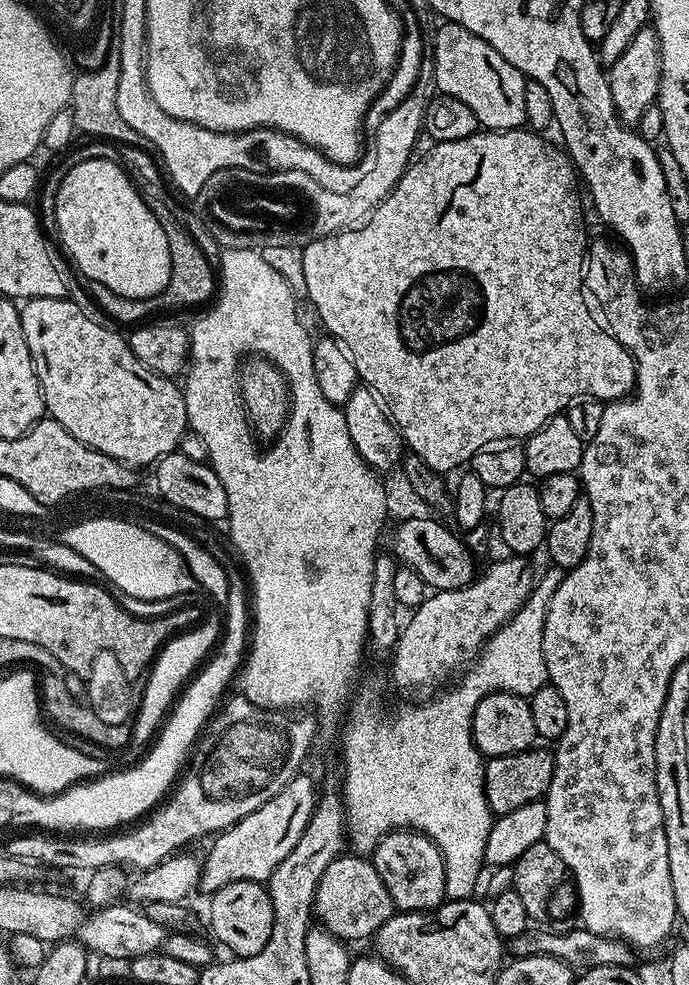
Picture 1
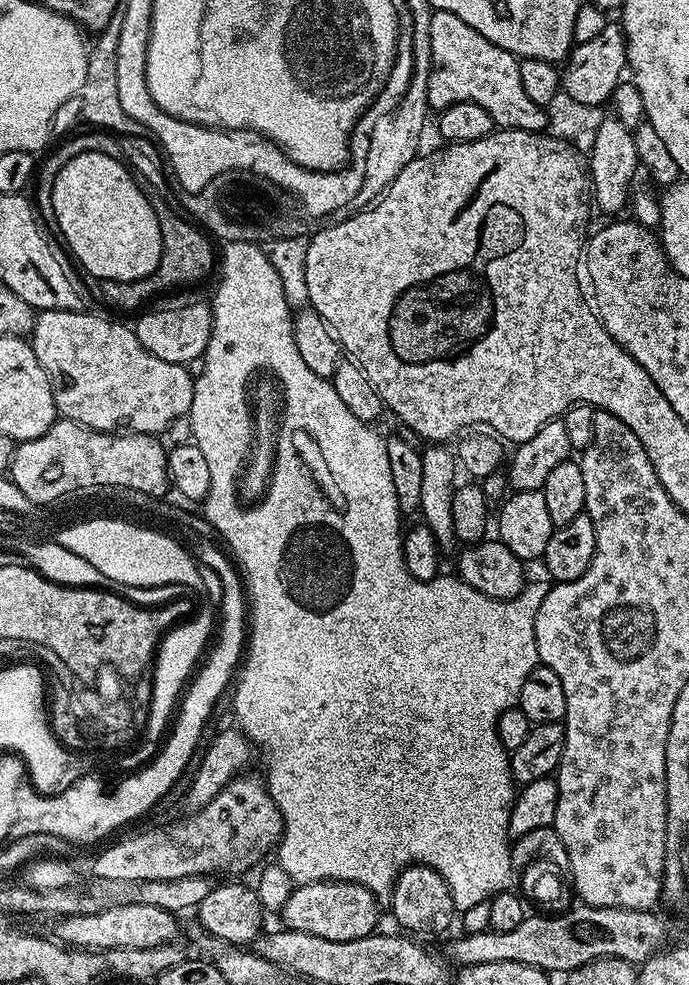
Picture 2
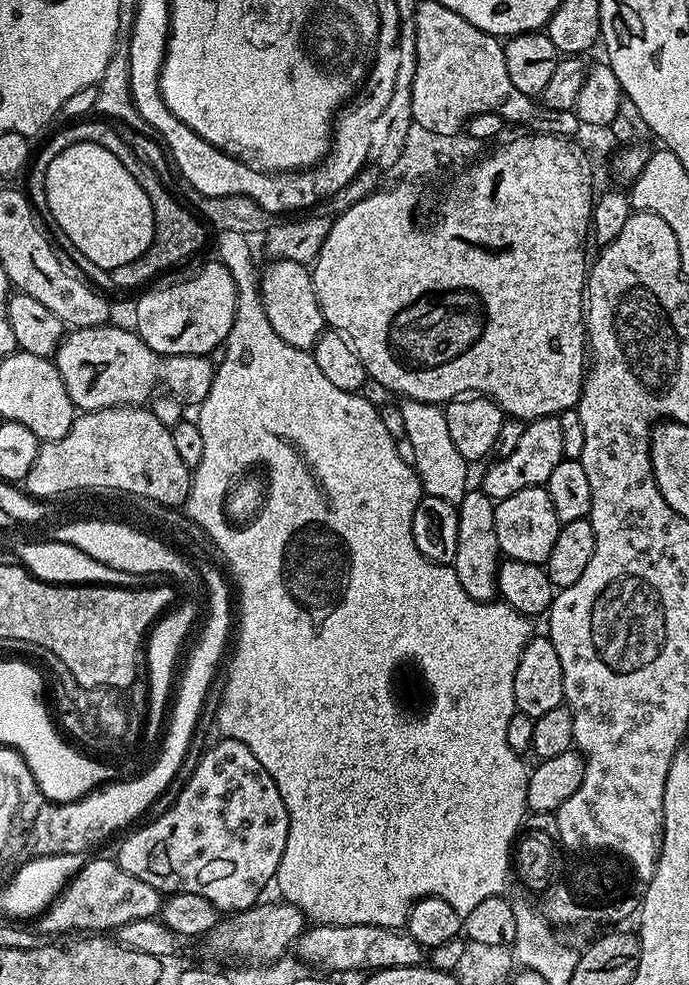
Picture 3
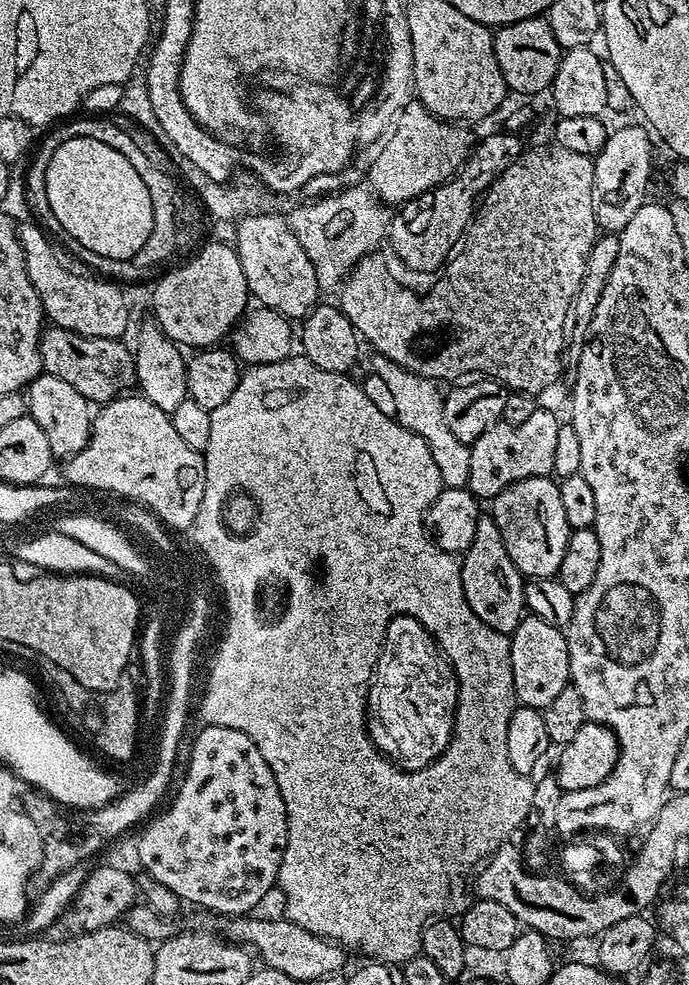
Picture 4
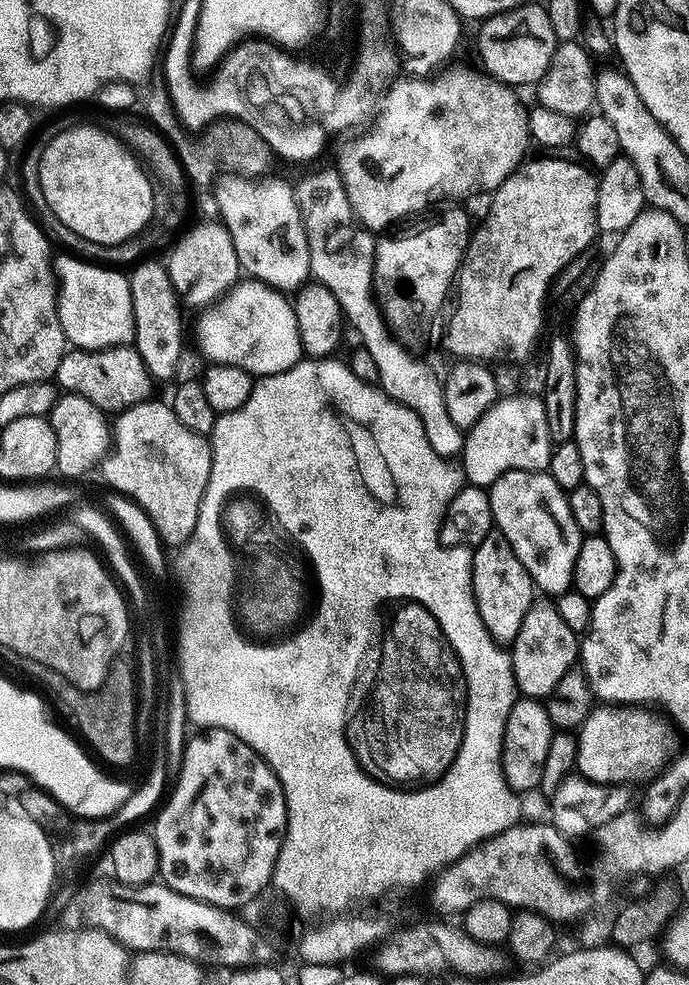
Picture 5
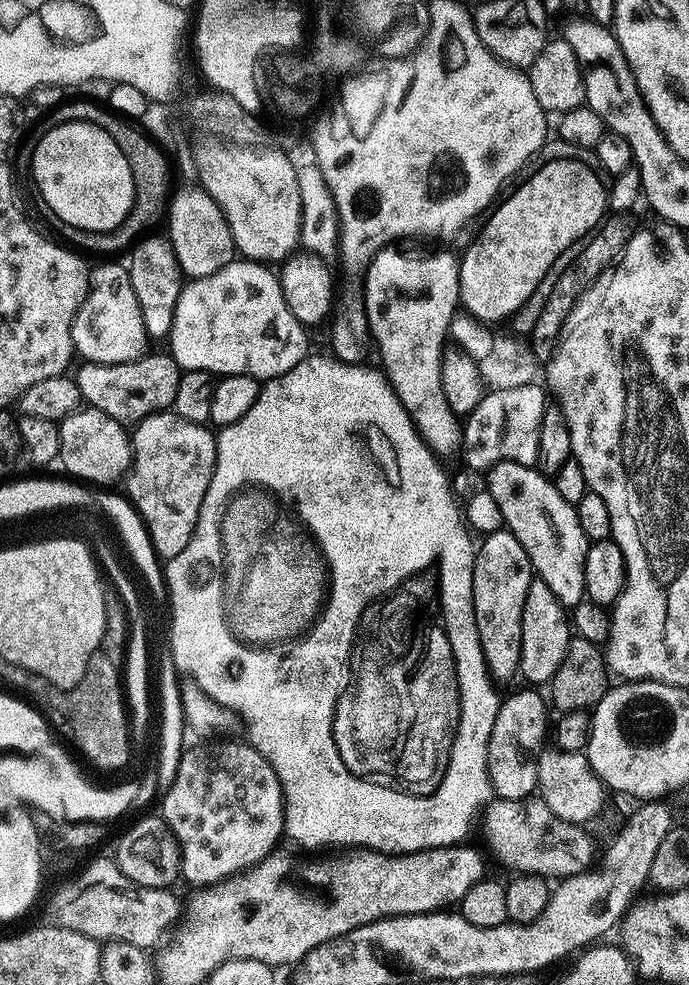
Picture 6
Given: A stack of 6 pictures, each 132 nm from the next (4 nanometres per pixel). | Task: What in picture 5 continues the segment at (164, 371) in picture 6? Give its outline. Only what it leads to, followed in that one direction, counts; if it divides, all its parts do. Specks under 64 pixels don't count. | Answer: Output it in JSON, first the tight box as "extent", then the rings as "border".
{"extent":[54,346,154,414],"border":[[[132,346],[101,348],[98,352],[65,351],[64,357],[58,362],[54,380],[65,393],[94,402],[94,406],[98,406],[105,414],[122,413],[128,408],[153,399],[154,396],[153,376],[146,368],[146,362],[142,362],[142,358]]]}

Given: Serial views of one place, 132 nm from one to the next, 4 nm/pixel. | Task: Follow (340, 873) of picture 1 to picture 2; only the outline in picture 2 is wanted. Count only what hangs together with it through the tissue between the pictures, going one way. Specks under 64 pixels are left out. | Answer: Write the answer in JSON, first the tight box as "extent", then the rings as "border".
{"extent":[282,880,380,942],"border":[[[323,880],[293,887],[290,898],[282,910],[284,928],[298,930],[302,934],[318,934],[318,938],[330,938],[330,942],[350,942],[354,938],[366,938],[377,931],[380,908],[376,897],[357,884],[341,880]]]}

